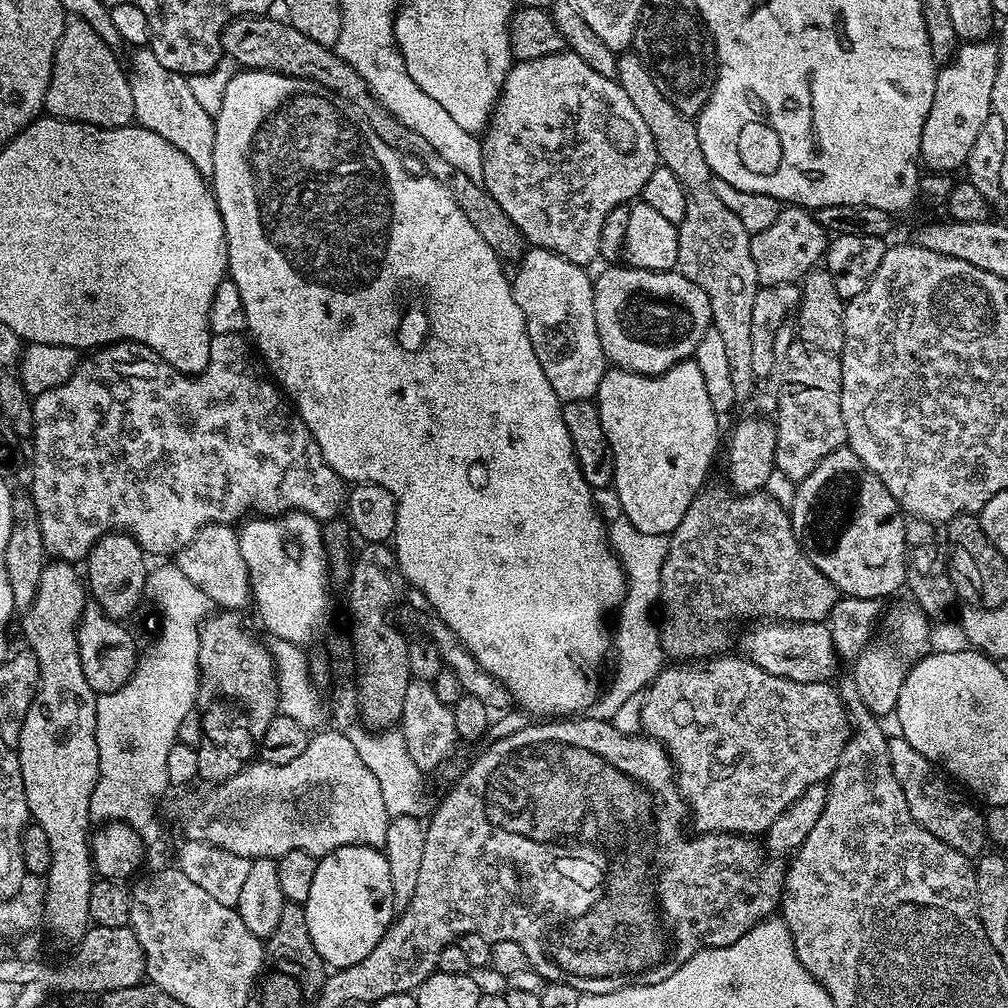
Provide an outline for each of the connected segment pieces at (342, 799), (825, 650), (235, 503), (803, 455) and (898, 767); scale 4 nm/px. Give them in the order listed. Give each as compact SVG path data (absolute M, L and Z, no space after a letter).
M320 730L309 739L306 750L285 764L253 762L230 778L213 783L200 796L200 801L184 816L184 836L189 840L202 840L222 850L244 856L247 860L261 860L267 856L279 858L290 850L309 852L317 858L342 846L365 844L383 849L390 819L382 800L378 779L362 762L343 731Z
M756 622L752 626L744 636L742 652L758 667L765 668L778 678L790 678L794 682L823 684L833 679L831 676L835 674L841 657L827 623Z
M217 331L210 346L210 362L206 370L197 376L187 376L174 370L170 362L141 344L105 344L103 348L85 355L76 365L74 374L70 374L70 378L62 382L62 386L54 386L54 390L46 390L33 399L34 430L30 437L33 468L30 495L38 510L38 526L42 526L44 551L49 557L60 562L83 561L88 551L107 532L125 532L127 536L133 536L138 541L145 553L152 555L153 552L156 556L164 556L160 558L168 558L181 552L196 537L198 530L202 530L207 524L235 525L249 514L286 512L304 512L319 522L331 522L341 515L343 508L345 511L346 481L326 462L326 458L322 458L322 450L318 442L314 442L314 434L310 434L306 422L302 422L295 407L286 399L285 393L270 379L253 345L241 336L236 332Z
M794 342L786 353L788 369L776 400L776 468L786 478L804 480L826 454L845 447L848 435L842 422L842 366L839 355Z
M889 735L888 749L894 778L898 778L898 786L902 786L902 794L906 794L906 806L910 806L910 814L914 822L930 830L934 838L946 842L946 846L958 850L963 856L979 857L985 851L984 844L989 843L985 813L979 812L971 804L973 803L971 799L964 800L963 791L955 792L951 788L953 785L938 771L937 765L931 764L926 757L918 754L918 750L914 750L914 746L910 746L910 742L906 742L904 736Z

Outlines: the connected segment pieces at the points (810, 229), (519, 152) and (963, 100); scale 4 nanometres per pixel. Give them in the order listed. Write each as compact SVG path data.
M784 206L772 225L766 226L766 230L751 233L751 238L750 254L754 258L761 285L765 285L778 282L795 284L803 281L804 277L821 263L830 236L809 209Z
M567 50L546 58L513 63L483 133L482 147L484 188L506 210L510 222L514 222L525 240L532 232L540 232L540 216L564 216L572 208L614 210L618 206L616 192L634 192L639 197L650 174L660 164L650 126L642 122L626 90L616 80L586 66L578 54Z
M991 39L970 40L961 43L951 60L937 71L934 86L934 102L930 106L930 114L926 114L926 126L922 126L922 142L920 158L925 169L945 174L955 173L955 168L963 169L968 163L970 146L974 146L982 125L992 110L994 94L994 78L998 74L998 58L1000 45Z

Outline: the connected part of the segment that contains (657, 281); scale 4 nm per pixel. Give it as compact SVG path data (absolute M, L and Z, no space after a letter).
M678 270L623 271L613 276L597 275L592 285L594 322L598 322L605 361L627 372L657 376L670 370L670 366L695 357L698 342L702 342L712 322L706 290Z

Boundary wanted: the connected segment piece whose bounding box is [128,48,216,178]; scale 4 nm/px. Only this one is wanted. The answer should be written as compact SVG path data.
M150 48L135 49L131 54L133 56L131 62L128 62L128 73L134 97L135 121L178 147L205 178L210 178L214 170L215 117L207 114L196 101L187 77L167 70Z

